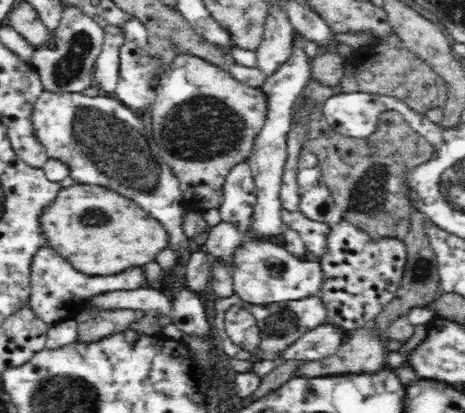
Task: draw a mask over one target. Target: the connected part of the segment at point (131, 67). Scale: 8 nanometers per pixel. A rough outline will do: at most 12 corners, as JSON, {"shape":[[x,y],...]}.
{"shape":[[145,24],[123,25],[120,82],[113,96],[152,110],[166,67],[150,51]]}

